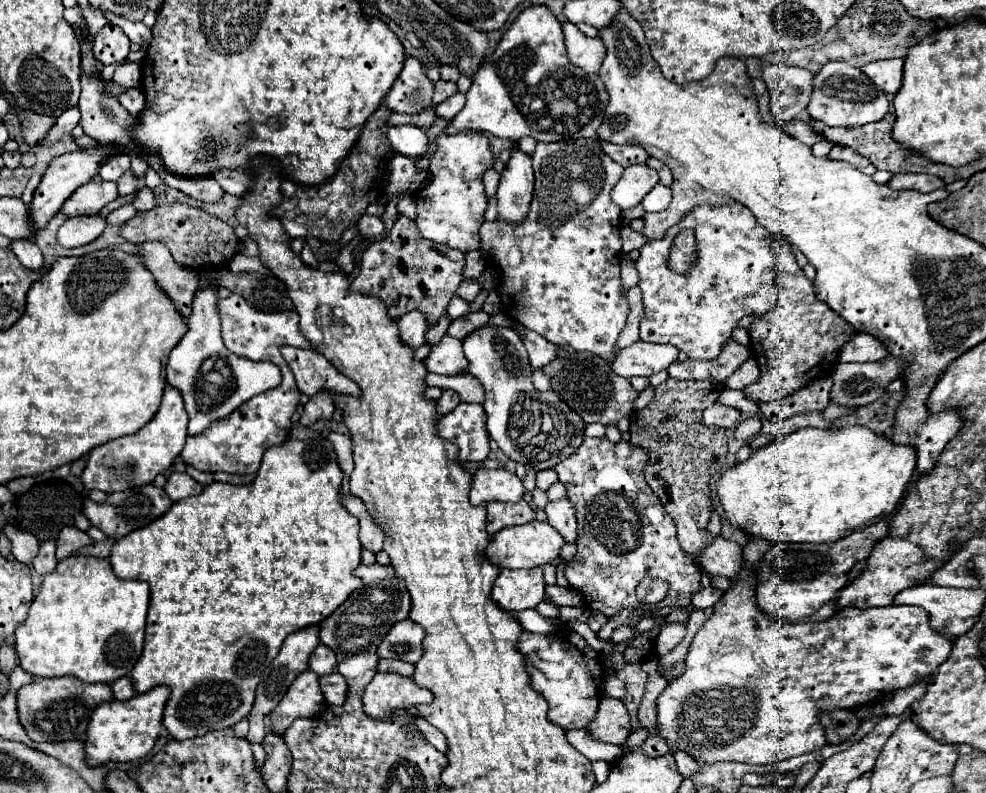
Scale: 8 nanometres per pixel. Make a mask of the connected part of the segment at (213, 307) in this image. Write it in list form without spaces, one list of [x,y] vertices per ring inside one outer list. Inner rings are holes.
[[[208,284],[202,290],[196,290],[194,302],[192,302],[192,314],[188,316],[188,332],[182,336],[182,340],[174,346],[170,352],[168,364],[166,364],[166,380],[176,390],[180,390],[184,398],[184,406],[188,412],[188,436],[190,434],[202,434],[206,428],[210,428],[214,422],[230,416],[242,402],[250,400],[256,394],[262,394],[270,388],[276,388],[282,380],[280,370],[276,364],[270,362],[254,362],[242,356],[234,356],[230,350],[224,348],[222,336],[220,336],[220,314],[218,314],[218,288]],[[218,372],[222,374],[222,390],[216,398],[210,398],[206,392],[208,374]]]

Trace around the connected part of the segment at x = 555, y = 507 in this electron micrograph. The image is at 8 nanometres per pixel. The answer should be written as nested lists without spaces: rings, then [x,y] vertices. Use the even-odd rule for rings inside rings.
[[[568,498],[548,502],[544,512],[548,514],[548,522],[562,532],[566,542],[576,540],[576,516],[574,516],[574,504]]]

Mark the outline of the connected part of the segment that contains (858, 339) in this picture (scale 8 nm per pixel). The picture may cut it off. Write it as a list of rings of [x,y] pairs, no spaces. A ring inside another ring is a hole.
[[[854,334],[840,350],[842,362],[876,362],[886,356],[888,352],[882,342],[870,334]]]

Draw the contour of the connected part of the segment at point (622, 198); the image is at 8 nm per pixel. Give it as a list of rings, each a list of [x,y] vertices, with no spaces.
[[[632,164],[624,168],[620,182],[612,190],[612,200],[624,210],[634,208],[658,184],[658,172],[646,164]]]

